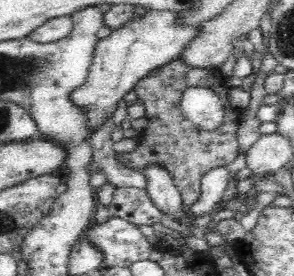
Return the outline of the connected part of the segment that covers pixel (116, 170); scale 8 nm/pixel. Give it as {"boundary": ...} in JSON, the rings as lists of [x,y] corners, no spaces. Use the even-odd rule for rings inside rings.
{"boundary":[[[113,119],[101,127],[91,138],[92,158],[86,167],[92,176],[93,173],[100,171],[106,181],[111,185],[118,187],[146,187],[146,177],[139,171],[127,167],[117,159],[117,153],[113,151],[113,142],[111,135],[115,128]]]}

